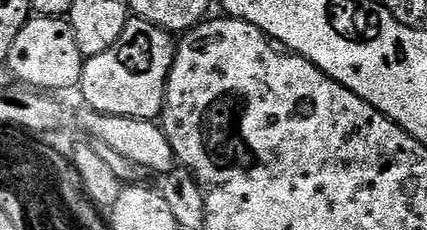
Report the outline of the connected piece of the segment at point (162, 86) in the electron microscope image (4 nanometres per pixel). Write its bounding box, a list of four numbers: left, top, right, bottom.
[78,17,177,119]

